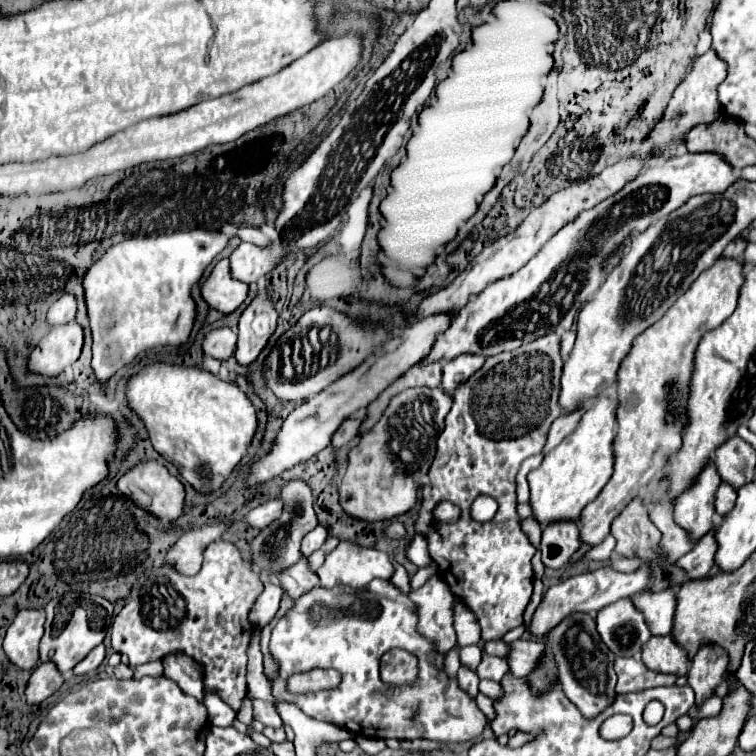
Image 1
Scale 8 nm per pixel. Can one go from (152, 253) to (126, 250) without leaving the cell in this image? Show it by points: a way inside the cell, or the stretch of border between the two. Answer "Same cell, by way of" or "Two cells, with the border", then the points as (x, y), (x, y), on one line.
Same cell, by way of (139, 254)

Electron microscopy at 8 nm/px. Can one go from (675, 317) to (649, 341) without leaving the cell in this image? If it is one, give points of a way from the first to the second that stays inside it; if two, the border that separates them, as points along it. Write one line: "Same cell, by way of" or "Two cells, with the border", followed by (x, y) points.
Same cell, by way of (669, 334)

